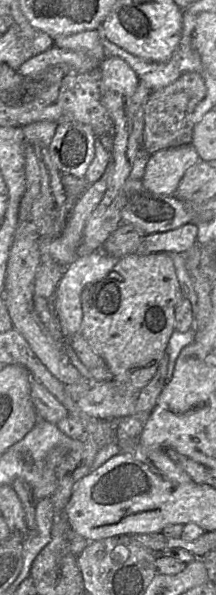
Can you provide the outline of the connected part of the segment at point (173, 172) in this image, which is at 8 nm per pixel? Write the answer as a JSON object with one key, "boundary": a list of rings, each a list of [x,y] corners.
{"boundary":[[[191,144],[158,151],[149,157],[142,183],[150,192],[174,196],[187,170],[200,160]]]}

